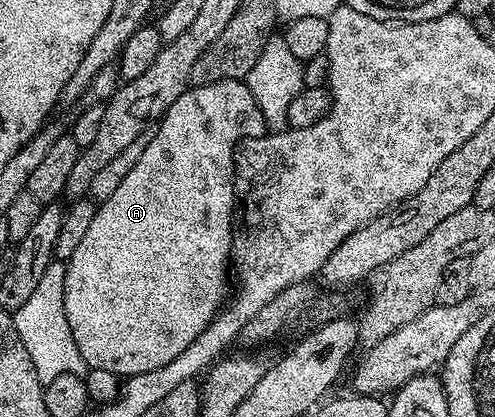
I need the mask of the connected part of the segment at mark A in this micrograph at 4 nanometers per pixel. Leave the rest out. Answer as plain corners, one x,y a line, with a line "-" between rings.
244,80
220,81
206,85
194,85
186,89
169,110
156,122
151,143
143,150
143,155
131,167
131,172
119,183
118,189
111,194
111,199
100,202
95,211
95,219
91,219
91,227
83,234
79,247
75,247
75,255
65,262
65,282
63,283
63,311
67,315
67,323
71,327
71,335
75,339
75,347
79,347
79,355
83,355
89,369
111,371
119,379
143,375
147,371
155,371
155,367
163,367
171,363
186,347
191,347
199,335
203,335
211,319
220,313
227,301
225,284
229,281
229,173
233,170
233,161
229,158
229,145
233,145
233,137
241,137
241,133
266,132
265,120
255,103
255,95
245,86

